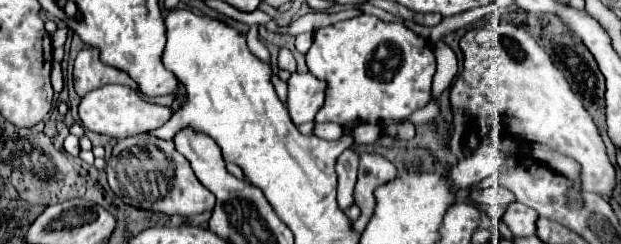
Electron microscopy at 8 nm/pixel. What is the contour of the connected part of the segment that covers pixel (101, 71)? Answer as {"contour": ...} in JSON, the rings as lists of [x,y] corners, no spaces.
{"contour":[[[83,48],[77,54],[73,68],[73,84],[79,96],[85,96],[87,92],[105,84],[123,84],[137,90],[137,84],[125,72],[101,64],[99,52],[95,48]]]}

